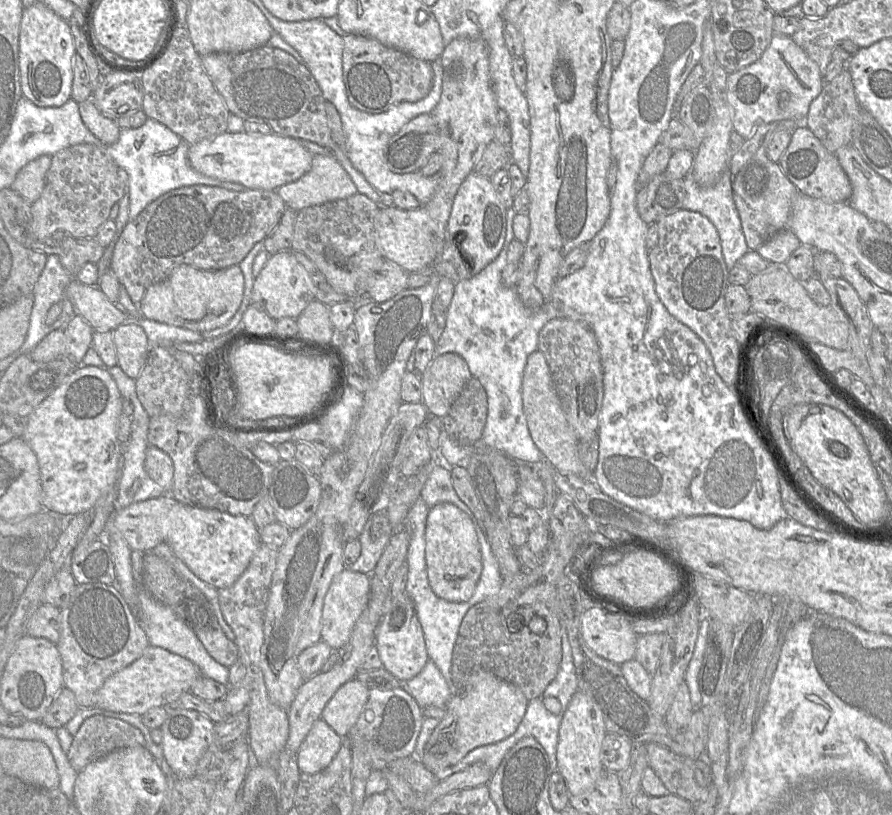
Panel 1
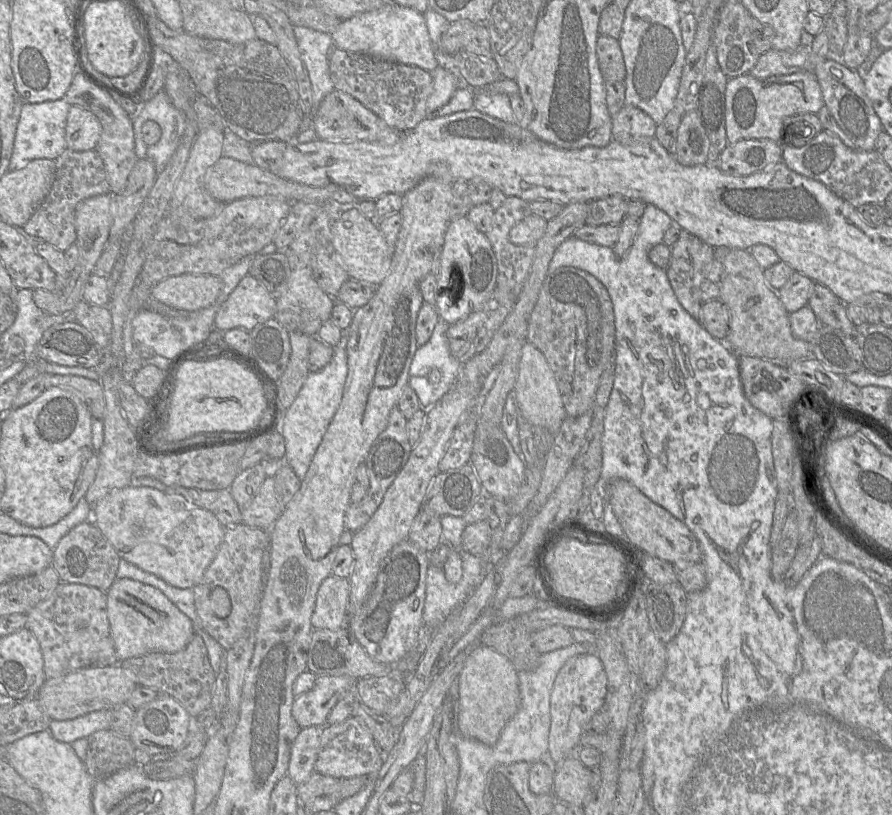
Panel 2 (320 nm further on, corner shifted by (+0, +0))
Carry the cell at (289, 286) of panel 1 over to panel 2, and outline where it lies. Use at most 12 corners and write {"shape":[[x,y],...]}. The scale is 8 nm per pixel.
{"shape":[[244,276],[220,305],[214,328],[251,331],[274,318],[276,299]]}

